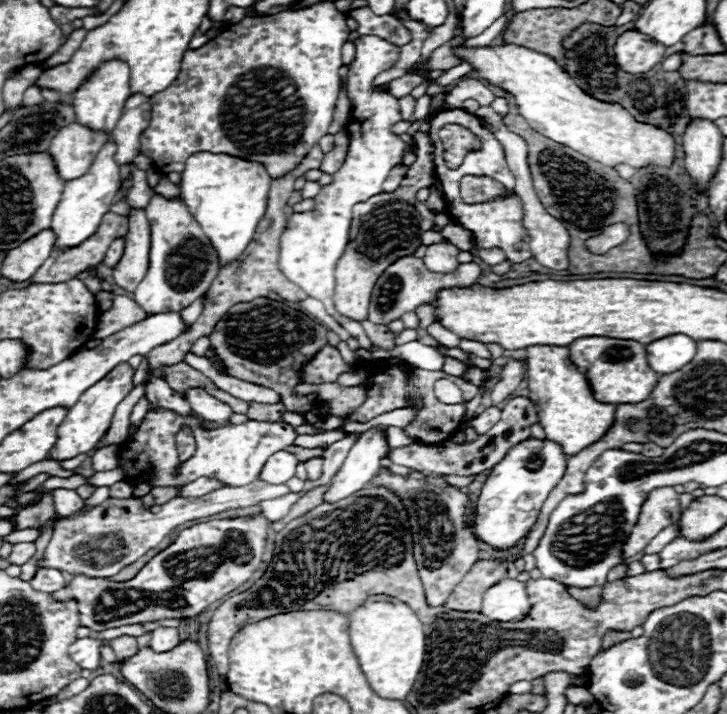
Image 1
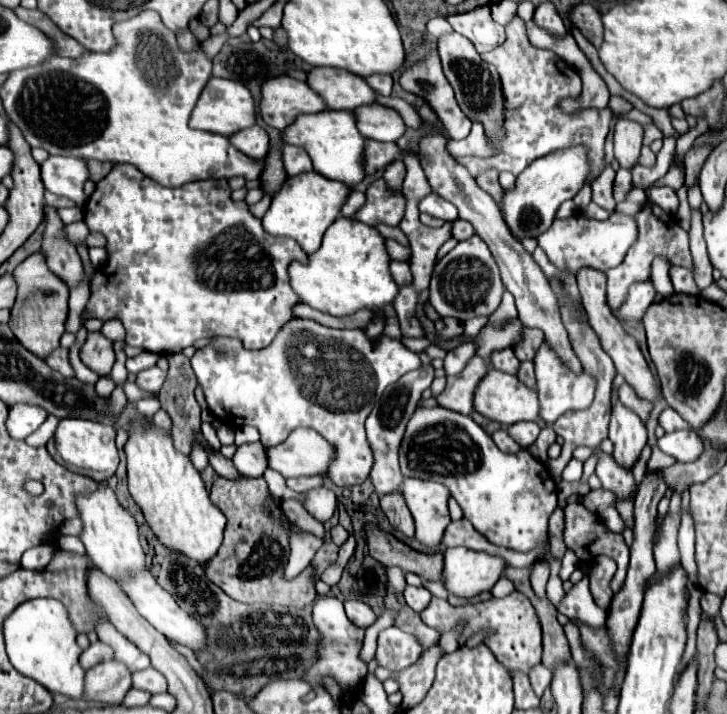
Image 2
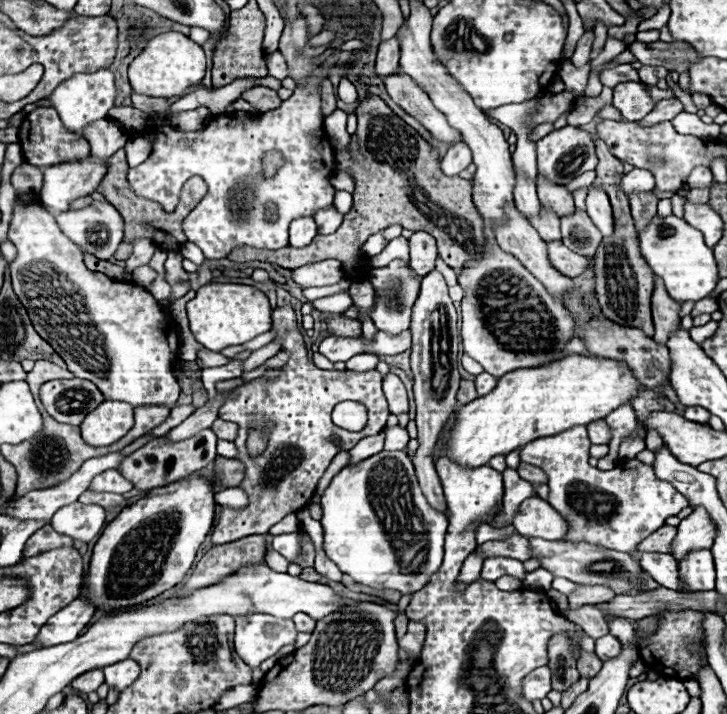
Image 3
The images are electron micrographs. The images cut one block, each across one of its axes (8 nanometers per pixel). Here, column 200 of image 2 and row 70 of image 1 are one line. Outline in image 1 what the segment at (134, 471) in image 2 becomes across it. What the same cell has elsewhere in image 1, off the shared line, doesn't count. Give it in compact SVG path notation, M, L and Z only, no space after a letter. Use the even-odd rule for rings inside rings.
M502 44L496 48L456 48L460 60L472 62L482 78L490 84L510 92L516 98L520 114L528 124L552 138L554 142L566 144L584 156L598 160L606 166L628 164L632 168L642 166L670 166L674 162L674 138L670 132L652 124L640 124L620 104L606 104L588 96L568 72L564 72L550 56L528 50L524 46Z

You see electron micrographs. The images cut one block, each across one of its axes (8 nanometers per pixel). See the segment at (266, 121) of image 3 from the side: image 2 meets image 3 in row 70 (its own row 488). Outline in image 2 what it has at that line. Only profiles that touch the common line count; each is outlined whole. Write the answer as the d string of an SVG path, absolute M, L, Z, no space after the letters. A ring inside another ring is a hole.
M314 488L314 490L306 492L302 504L316 520L326 522L332 518L332 514L336 510L336 496L328 488Z

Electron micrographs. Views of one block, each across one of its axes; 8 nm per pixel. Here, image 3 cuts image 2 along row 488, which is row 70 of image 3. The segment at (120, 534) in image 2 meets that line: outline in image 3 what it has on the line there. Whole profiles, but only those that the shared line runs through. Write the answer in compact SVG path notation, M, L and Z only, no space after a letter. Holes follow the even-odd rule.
M100 68L96 72L80 72L58 84L58 88L46 98L60 114L60 120L64 126L72 132L82 134L82 128L94 120L106 118L108 110L114 106L116 100L116 84L114 84L114 72L110 68Z

